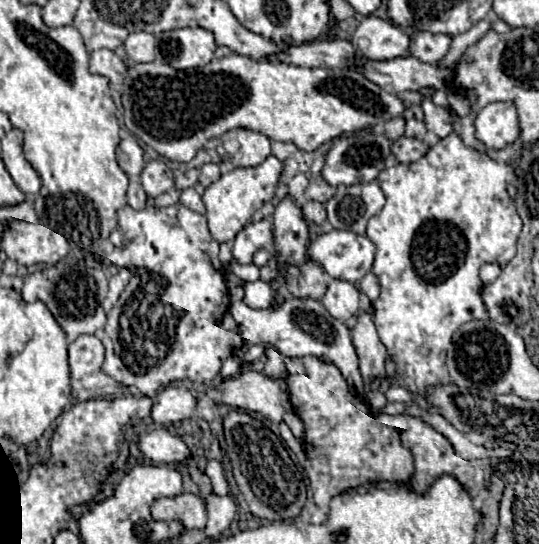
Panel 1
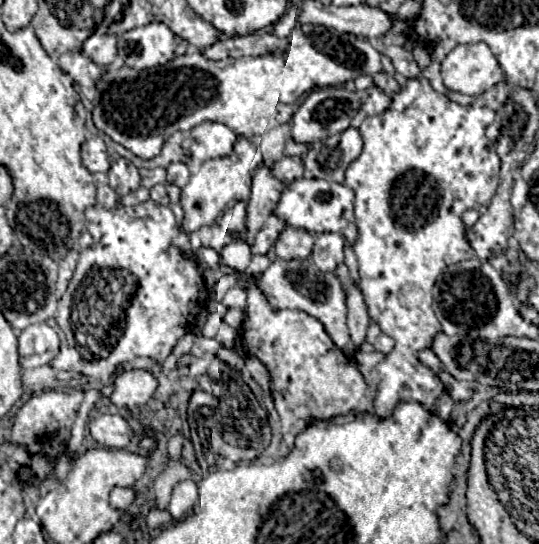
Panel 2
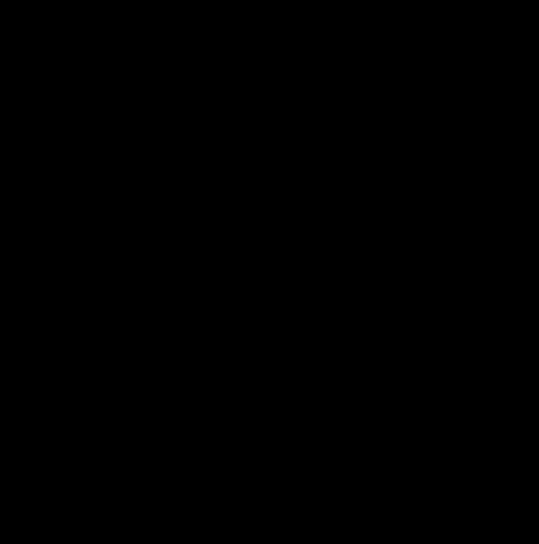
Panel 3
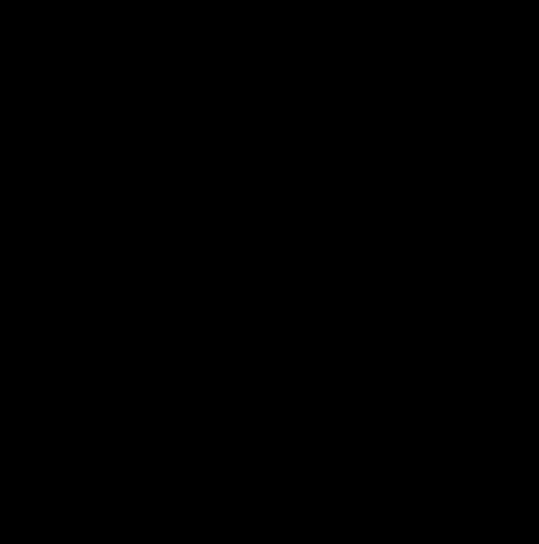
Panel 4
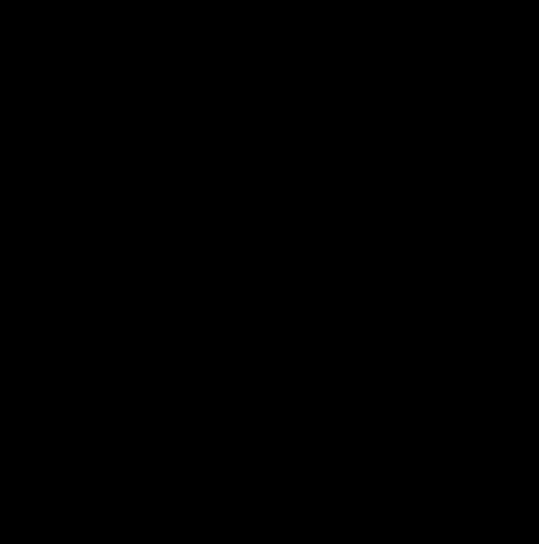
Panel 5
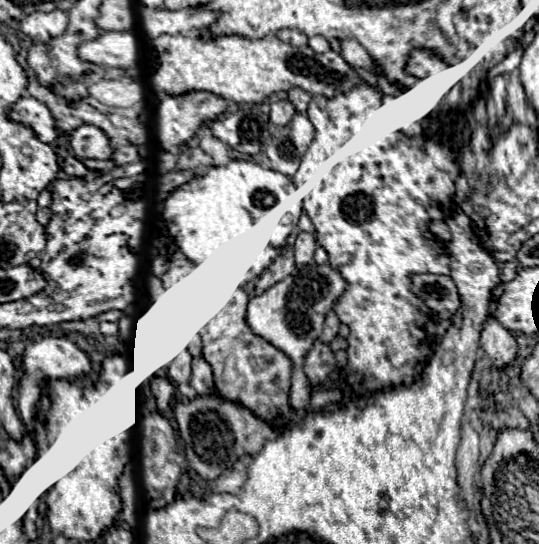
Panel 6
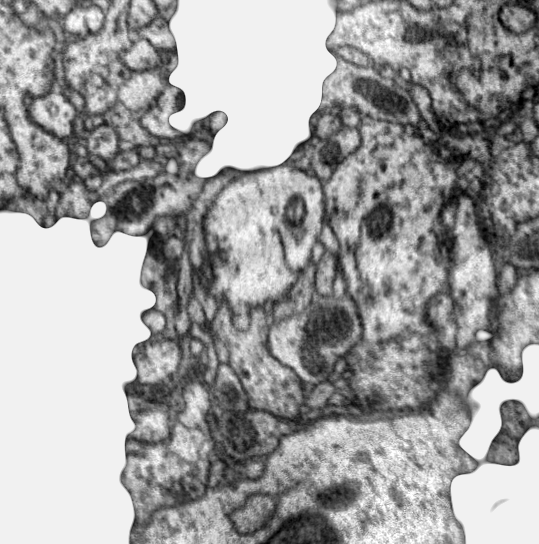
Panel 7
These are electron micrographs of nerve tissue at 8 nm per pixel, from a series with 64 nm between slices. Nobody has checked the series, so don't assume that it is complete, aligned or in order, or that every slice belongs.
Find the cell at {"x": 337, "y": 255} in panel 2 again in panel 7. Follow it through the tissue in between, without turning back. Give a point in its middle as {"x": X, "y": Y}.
{"x": 326, "y": 268}

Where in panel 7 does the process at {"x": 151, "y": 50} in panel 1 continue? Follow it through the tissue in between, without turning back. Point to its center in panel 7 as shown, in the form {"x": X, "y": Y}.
{"x": 82, "y": 21}

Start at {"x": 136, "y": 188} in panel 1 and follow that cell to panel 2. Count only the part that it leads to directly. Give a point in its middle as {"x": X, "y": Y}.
{"x": 106, "y": 196}

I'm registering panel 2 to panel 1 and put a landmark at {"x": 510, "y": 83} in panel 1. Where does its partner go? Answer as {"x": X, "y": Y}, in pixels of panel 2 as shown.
{"x": 481, "y": 25}

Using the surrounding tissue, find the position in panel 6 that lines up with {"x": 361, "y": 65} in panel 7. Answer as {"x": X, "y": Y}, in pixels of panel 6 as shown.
{"x": 294, "y": 46}

